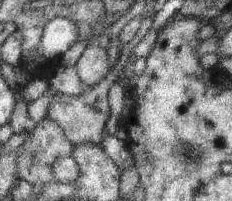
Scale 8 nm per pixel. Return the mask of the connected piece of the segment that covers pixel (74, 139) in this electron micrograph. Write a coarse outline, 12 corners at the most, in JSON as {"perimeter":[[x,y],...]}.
{"perimeter":[[124,75],[107,78],[79,96],[52,90],[46,118],[73,146],[102,146],[109,89]]}

